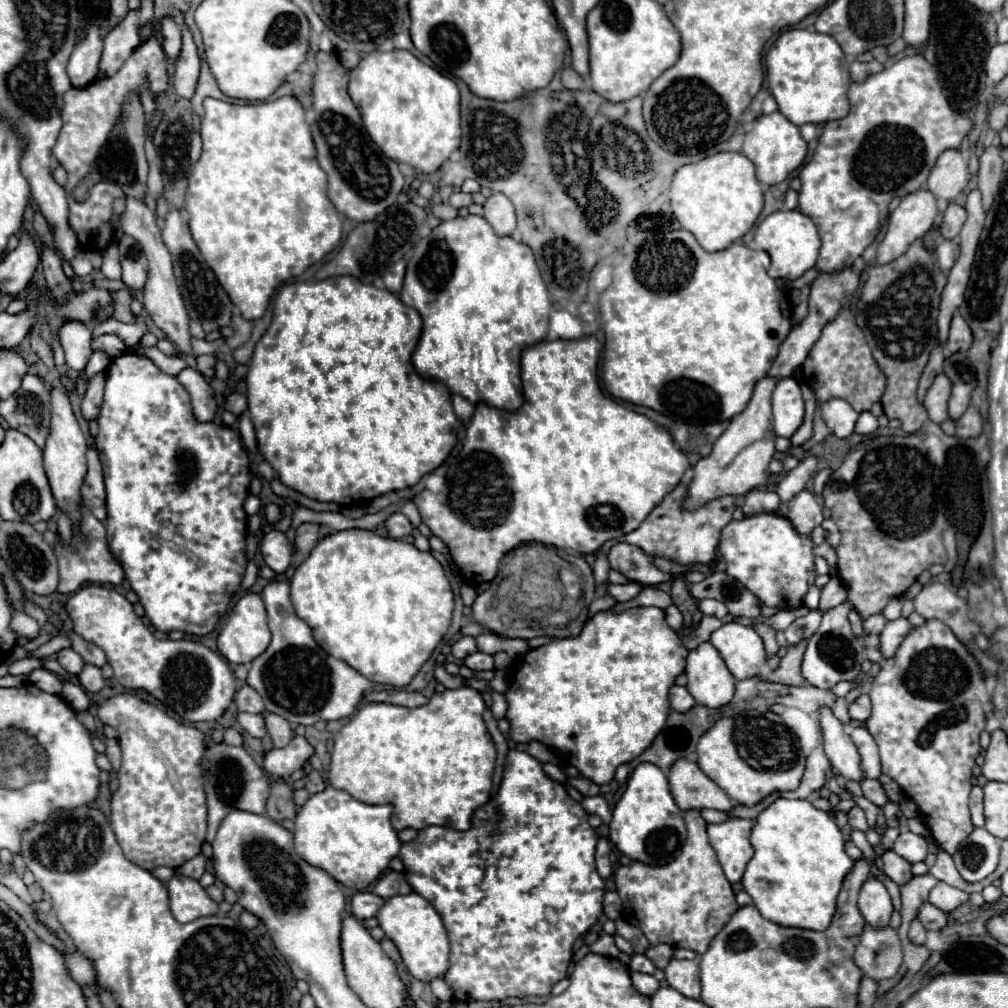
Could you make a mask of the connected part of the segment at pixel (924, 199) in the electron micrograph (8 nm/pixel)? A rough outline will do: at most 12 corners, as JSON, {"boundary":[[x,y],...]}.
{"boundary":[[929,190],[907,194],[891,212],[877,266],[923,238],[937,216]]}

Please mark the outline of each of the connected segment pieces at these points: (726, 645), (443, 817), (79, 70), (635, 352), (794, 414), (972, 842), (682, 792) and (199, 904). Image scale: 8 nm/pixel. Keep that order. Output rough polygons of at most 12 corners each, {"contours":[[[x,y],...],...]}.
{"contours":[[[727,622],[709,640],[737,680],[759,674],[761,636]],[[468,686],[363,704],[329,785],[395,830],[469,830],[495,744]],[[87,26],[83,44],[69,60],[73,86],[87,86],[99,74],[101,30]],[[655,234],[599,296],[607,392],[749,404],[791,330],[755,250]],[[795,378],[773,392],[775,434],[791,438],[803,424]],[[975,828],[953,862],[967,882],[997,868],[999,840]],[[691,760],[669,768],[681,810],[729,812],[735,802]],[[175,874],[167,882],[169,908],[179,922],[217,914],[201,884]]]}

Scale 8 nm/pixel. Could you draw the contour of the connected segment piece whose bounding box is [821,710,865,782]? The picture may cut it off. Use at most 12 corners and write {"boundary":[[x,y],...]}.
{"boundary":[[821,710],[825,754],[845,780],[861,782],[861,756],[845,726]]}

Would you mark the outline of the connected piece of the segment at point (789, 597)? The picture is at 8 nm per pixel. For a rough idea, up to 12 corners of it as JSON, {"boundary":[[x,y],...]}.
{"boundary":[[775,512],[731,520],[727,574],[767,606],[799,608],[811,538]]}

